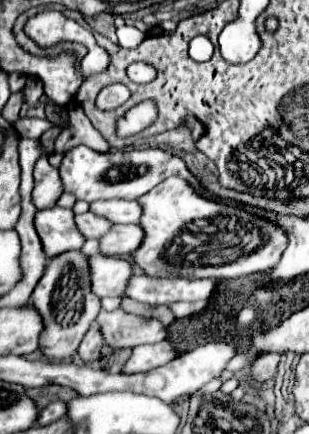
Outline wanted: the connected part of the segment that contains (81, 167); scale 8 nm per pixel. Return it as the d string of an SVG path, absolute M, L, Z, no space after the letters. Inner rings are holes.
M76 146L64 154L64 160L60 164L60 176L62 176L64 190L74 194L78 200L86 200L86 202L110 200L110 198L136 200L174 174L186 178L192 186L202 186L202 182L188 170L186 162L180 156L174 156L160 148L96 152L88 146Z

